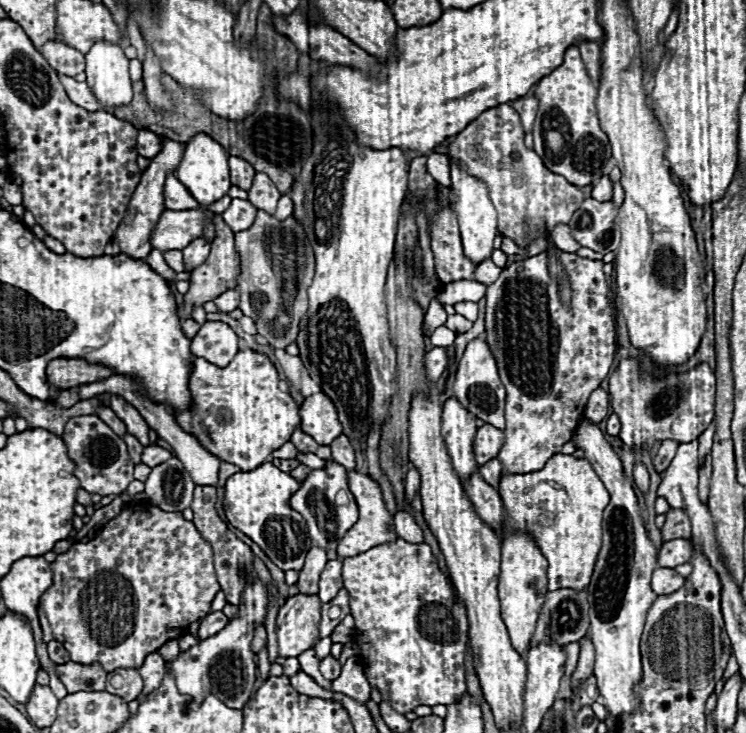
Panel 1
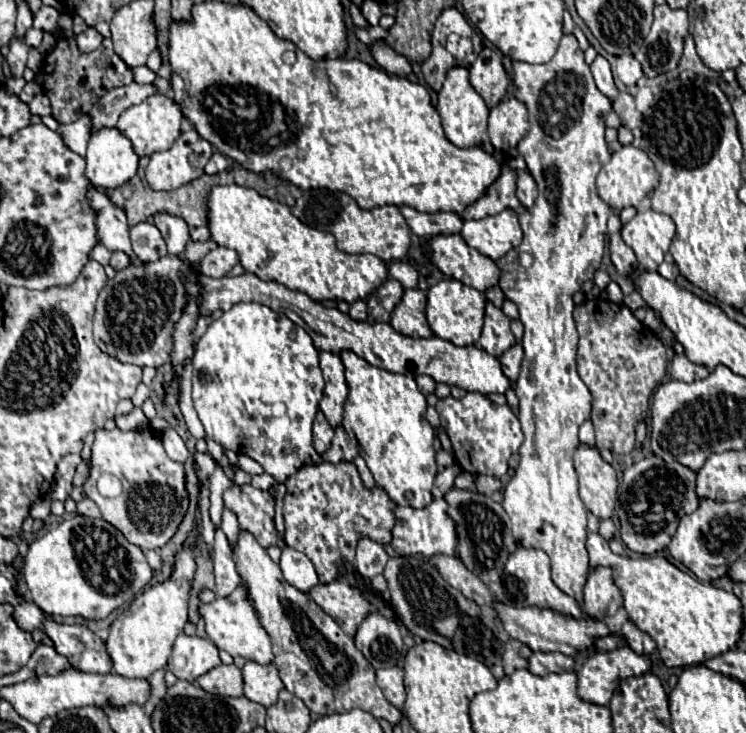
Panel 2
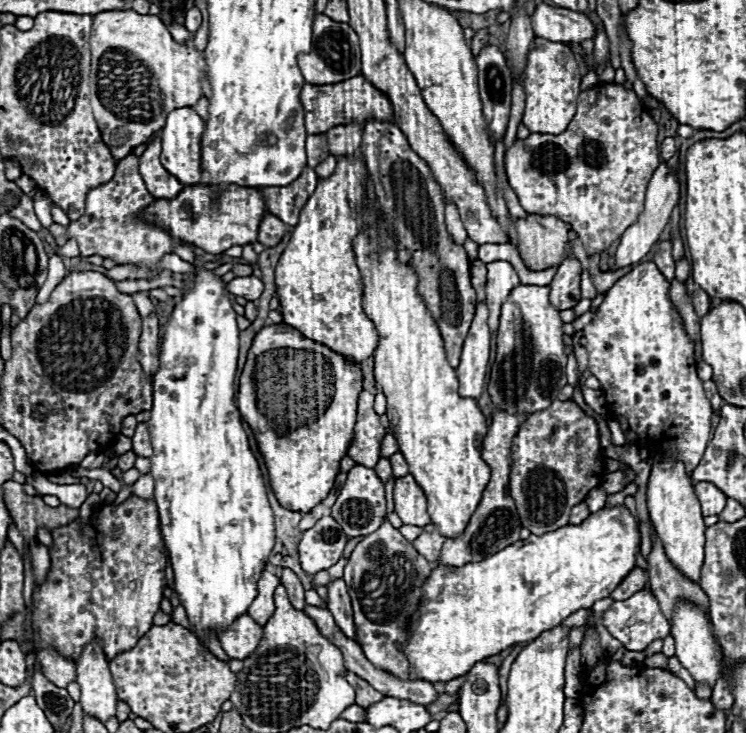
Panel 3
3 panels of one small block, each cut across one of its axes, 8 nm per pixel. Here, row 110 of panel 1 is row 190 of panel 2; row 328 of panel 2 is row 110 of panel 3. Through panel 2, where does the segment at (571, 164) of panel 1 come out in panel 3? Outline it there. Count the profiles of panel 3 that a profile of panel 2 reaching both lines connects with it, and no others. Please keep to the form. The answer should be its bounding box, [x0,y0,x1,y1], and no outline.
[522,38,580,136]

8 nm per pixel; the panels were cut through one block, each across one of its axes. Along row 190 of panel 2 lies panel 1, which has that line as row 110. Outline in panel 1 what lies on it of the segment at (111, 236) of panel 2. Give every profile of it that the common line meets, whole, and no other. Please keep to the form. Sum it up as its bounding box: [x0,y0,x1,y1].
[60,76,102,112]

